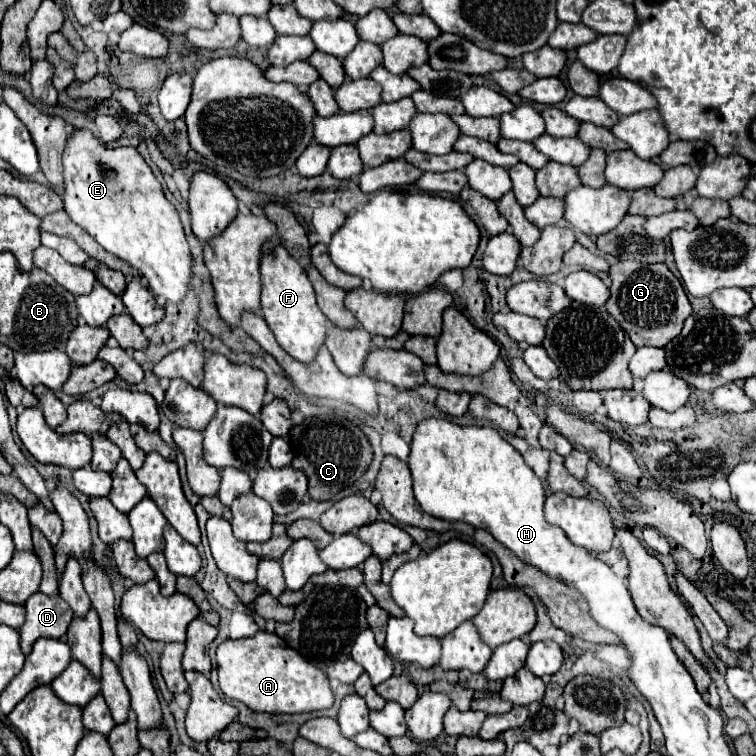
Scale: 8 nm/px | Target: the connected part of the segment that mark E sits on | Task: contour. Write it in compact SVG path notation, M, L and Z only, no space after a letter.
M86 128L74 130L62 154L64 210L104 250L126 260L148 278L148 288L162 300L180 302L192 280L190 246L178 212L166 200L150 166L132 146L108 148Z

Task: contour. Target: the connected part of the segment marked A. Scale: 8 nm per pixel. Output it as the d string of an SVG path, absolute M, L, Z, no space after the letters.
M256 632L250 638L240 640L226 640L216 650L216 662L218 662L218 676L220 676L220 688L230 700L238 700L246 704L248 708L257 713L268 714L298 714L301 710L326 710L334 704L334 694L328 684L328 676L324 670L312 666L300 652L288 648L288 646L272 646L268 640L278 640L276 634L270 632Z

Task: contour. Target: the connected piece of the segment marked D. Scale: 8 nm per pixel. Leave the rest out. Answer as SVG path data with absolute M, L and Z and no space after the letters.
M32 594L26 600L26 622L20 628L20 646L24 654L30 654L32 644L38 638L62 638L74 618L74 612L60 596Z

